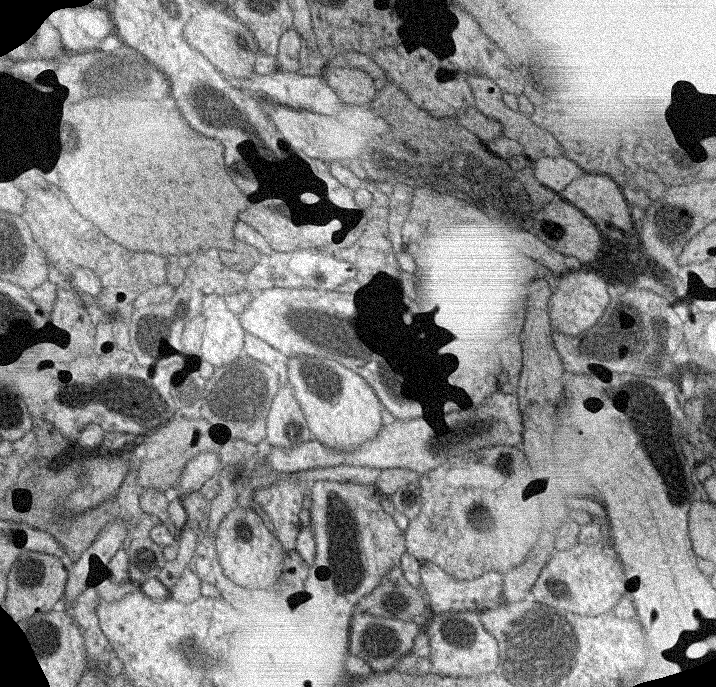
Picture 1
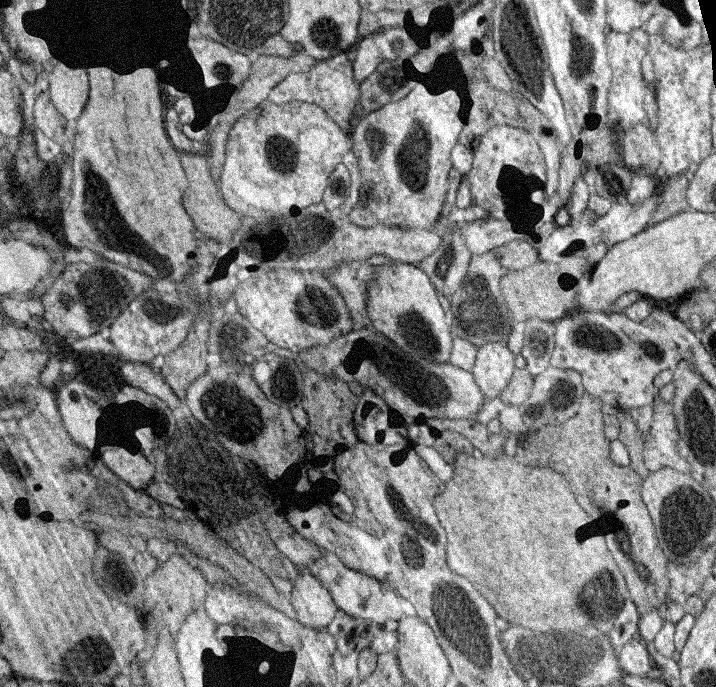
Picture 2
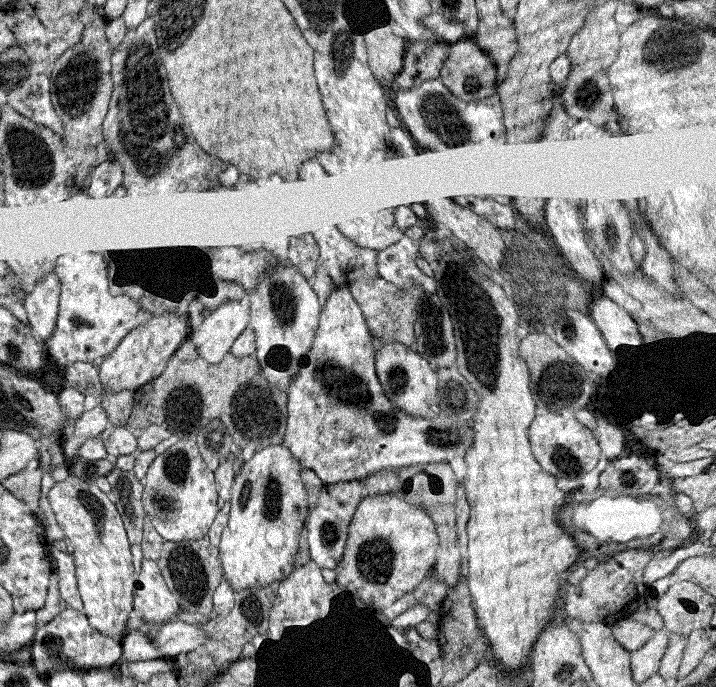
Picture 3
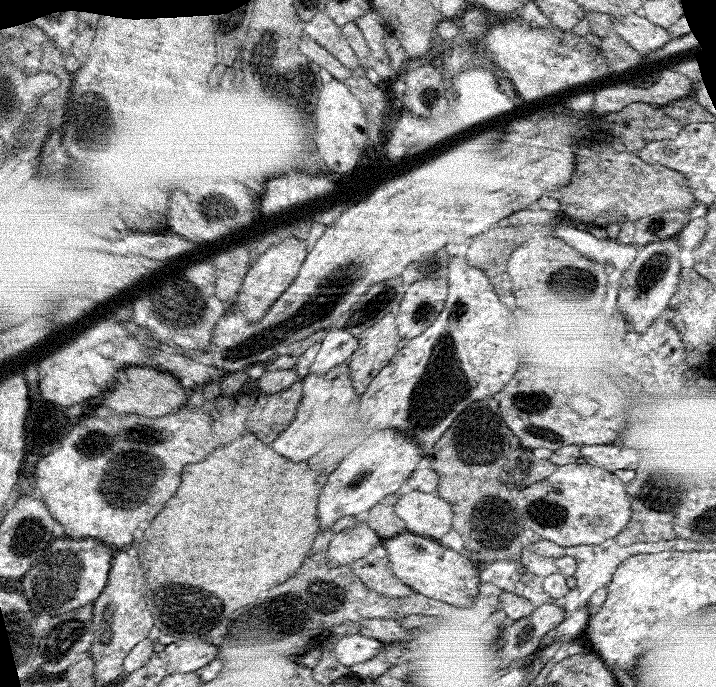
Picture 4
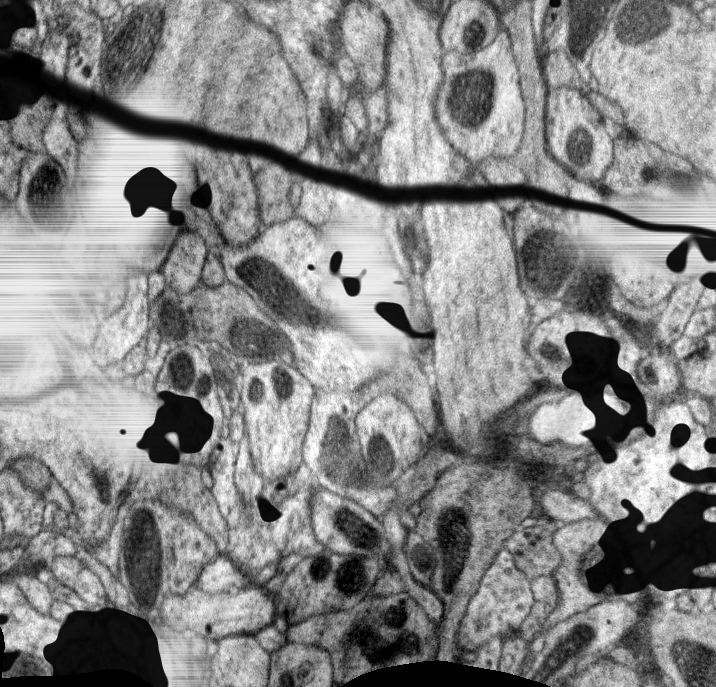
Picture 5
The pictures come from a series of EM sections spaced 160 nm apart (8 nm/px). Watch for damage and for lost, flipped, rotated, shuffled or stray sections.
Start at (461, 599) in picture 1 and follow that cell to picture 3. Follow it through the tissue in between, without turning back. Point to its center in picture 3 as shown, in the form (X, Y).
(307, 612)

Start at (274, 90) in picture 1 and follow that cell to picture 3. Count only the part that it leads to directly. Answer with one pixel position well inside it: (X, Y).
(435, 118)

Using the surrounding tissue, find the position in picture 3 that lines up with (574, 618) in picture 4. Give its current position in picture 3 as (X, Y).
(79, 455)

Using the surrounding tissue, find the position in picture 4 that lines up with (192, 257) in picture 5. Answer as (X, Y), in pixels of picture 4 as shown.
(426, 512)

